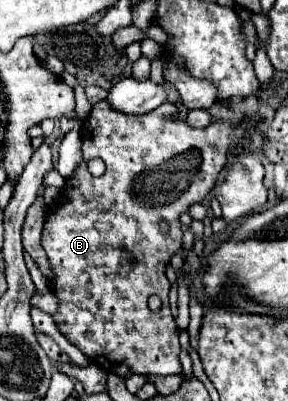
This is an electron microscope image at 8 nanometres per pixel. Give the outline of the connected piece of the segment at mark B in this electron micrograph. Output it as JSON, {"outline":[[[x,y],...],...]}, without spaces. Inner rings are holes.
{"outline":[[[107,101],[95,103],[91,115],[81,125],[83,161],[77,165],[73,175],[65,179],[57,201],[53,201],[47,209],[43,225],[41,245],[51,263],[51,289],[59,303],[57,311],[53,313],[57,329],[105,373],[115,373],[119,377],[129,377],[133,373],[181,373],[181,345],[175,319],[169,311],[167,295],[171,283],[165,277],[165,265],[177,251],[181,251],[183,231],[179,215],[185,213],[193,203],[201,203],[205,199],[205,195],[217,183],[227,155],[245,133],[241,127],[233,127],[227,121],[215,121],[205,129],[193,129],[185,121],[173,121],[175,113],[177,107],[171,103],[163,103],[145,115],[117,113],[109,109]],[[93,157],[101,157],[105,161],[105,175],[93,177],[87,171],[87,161]],[[161,221],[167,221],[169,225],[167,235],[159,227]],[[151,295],[159,295],[163,301],[159,313],[153,313],[147,307],[147,299]]]}

